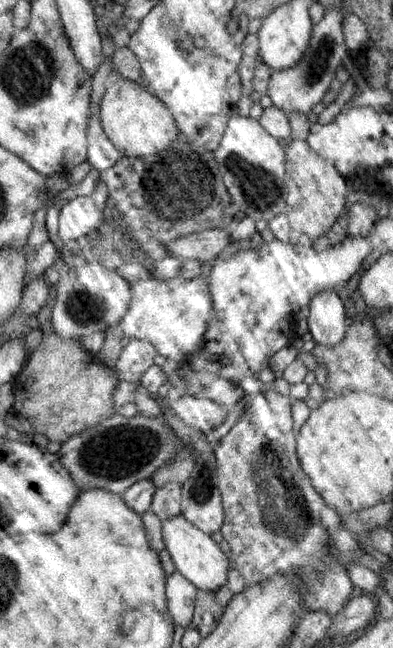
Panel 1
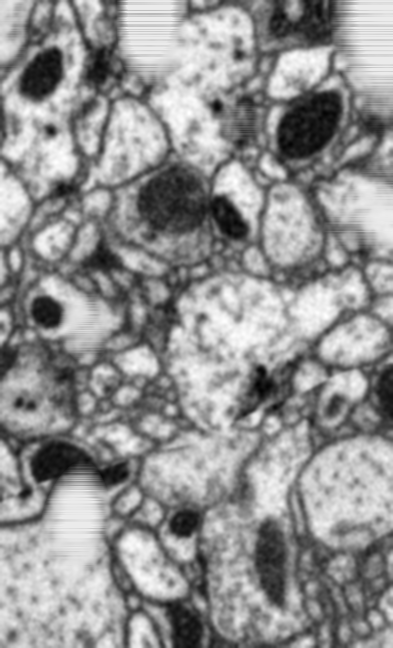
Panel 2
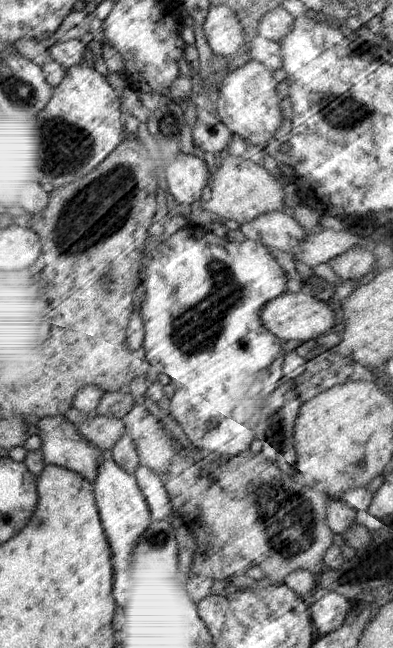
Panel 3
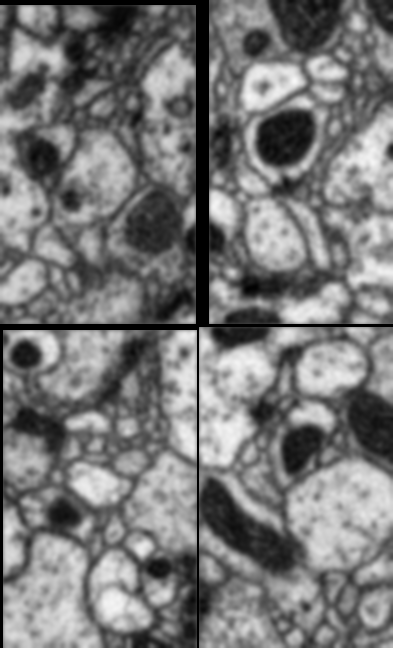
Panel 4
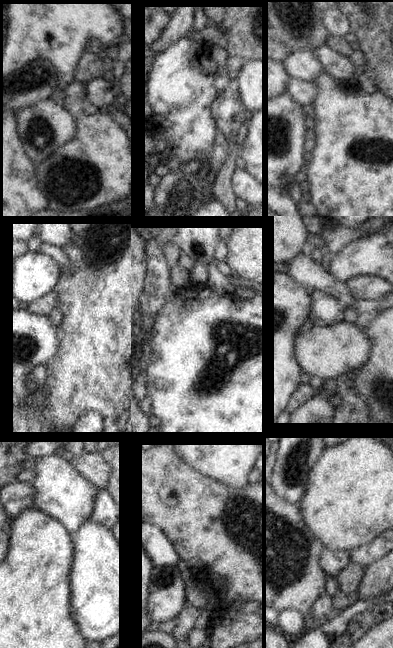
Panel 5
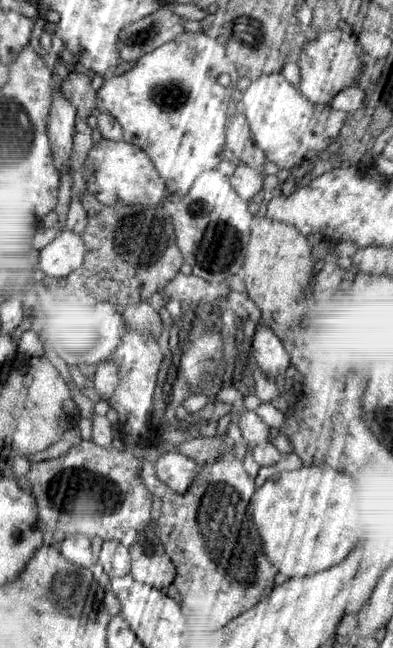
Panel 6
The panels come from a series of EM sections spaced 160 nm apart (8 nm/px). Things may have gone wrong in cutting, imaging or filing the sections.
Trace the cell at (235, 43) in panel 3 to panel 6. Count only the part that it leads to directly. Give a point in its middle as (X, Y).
(292, 131)

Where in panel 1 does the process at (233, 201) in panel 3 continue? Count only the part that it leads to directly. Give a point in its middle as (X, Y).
(316, 194)

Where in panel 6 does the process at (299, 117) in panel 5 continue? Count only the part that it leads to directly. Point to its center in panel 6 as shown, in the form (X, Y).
(329, 63)

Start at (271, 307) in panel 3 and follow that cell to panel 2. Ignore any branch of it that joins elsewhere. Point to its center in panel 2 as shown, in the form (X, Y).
(350, 345)

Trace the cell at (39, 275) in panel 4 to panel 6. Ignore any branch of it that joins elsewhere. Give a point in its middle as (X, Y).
(61, 257)

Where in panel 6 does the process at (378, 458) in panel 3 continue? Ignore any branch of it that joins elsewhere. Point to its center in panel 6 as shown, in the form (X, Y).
(309, 520)

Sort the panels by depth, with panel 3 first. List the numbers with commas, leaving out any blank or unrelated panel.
3, 5, 4, 2, 1, 6

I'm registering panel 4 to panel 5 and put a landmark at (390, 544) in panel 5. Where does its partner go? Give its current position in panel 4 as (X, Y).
(386, 558)

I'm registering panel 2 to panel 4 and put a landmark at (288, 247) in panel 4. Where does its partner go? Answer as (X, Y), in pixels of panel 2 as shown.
(295, 232)

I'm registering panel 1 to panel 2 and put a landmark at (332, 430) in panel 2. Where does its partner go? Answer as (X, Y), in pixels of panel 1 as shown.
(330, 387)

